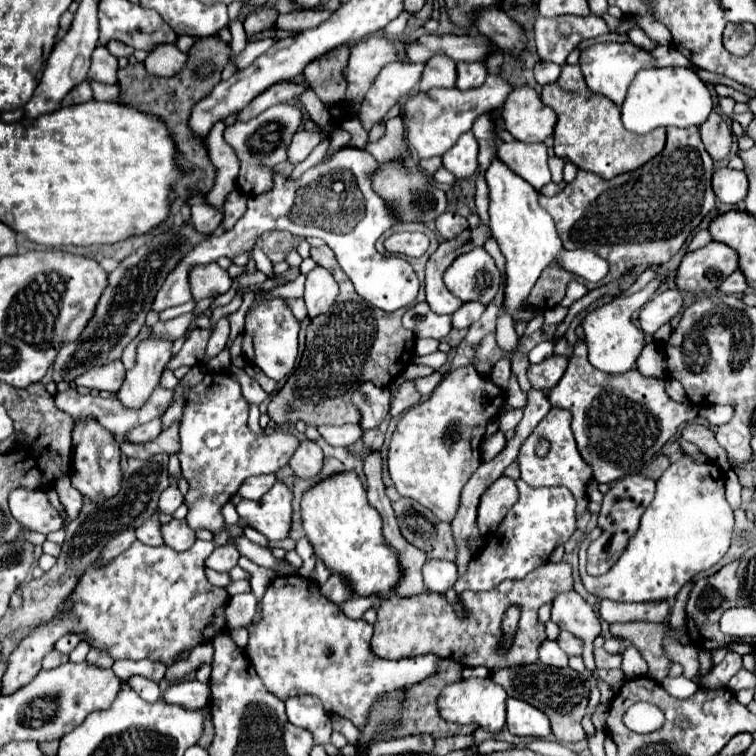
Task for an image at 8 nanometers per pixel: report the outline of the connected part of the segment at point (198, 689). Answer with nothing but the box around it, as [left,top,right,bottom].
[163,679,211,709]

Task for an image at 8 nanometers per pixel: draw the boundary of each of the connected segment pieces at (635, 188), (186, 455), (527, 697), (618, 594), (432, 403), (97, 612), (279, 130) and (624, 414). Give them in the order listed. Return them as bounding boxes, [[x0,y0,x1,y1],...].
[[539,127,715,289],[179,371,299,533],[491,663,589,741],[579,455,735,603],[387,365,503,523],[1,539,231,695],[225,103,303,195],[549,343,699,483]]

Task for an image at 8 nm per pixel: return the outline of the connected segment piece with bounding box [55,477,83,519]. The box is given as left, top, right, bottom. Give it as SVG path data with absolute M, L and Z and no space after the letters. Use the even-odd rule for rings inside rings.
M65 477L65 479L57 481L57 483L55 483L55 491L59 493L59 499L61 499L61 503L65 505L67 517L69 517L69 519L71 519L71 517L75 517L75 515L79 513L81 505L83 505L83 495L81 495L77 489L73 489L73 487L71 487L69 477Z

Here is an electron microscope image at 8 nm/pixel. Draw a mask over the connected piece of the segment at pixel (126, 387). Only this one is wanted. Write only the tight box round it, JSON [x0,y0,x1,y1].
[117,337,173,407]

